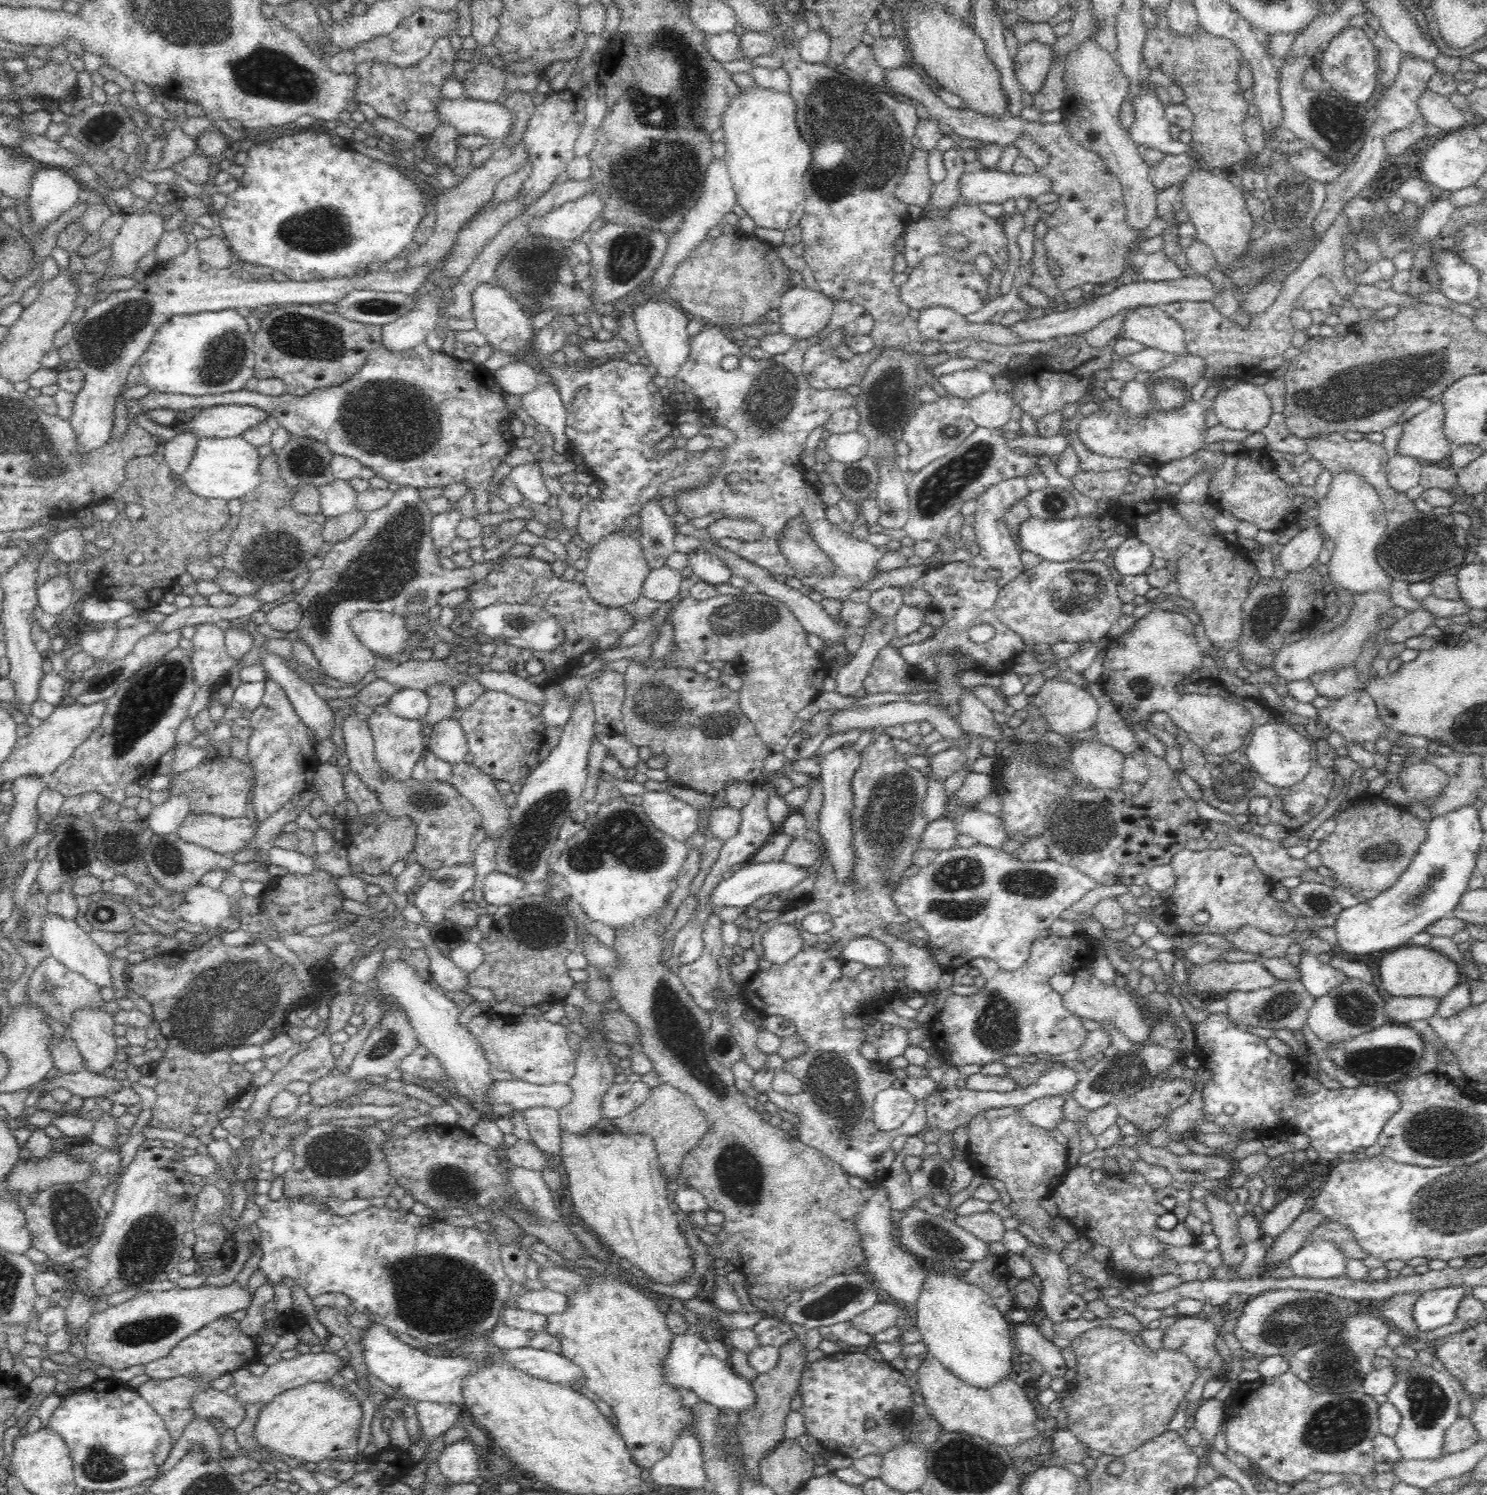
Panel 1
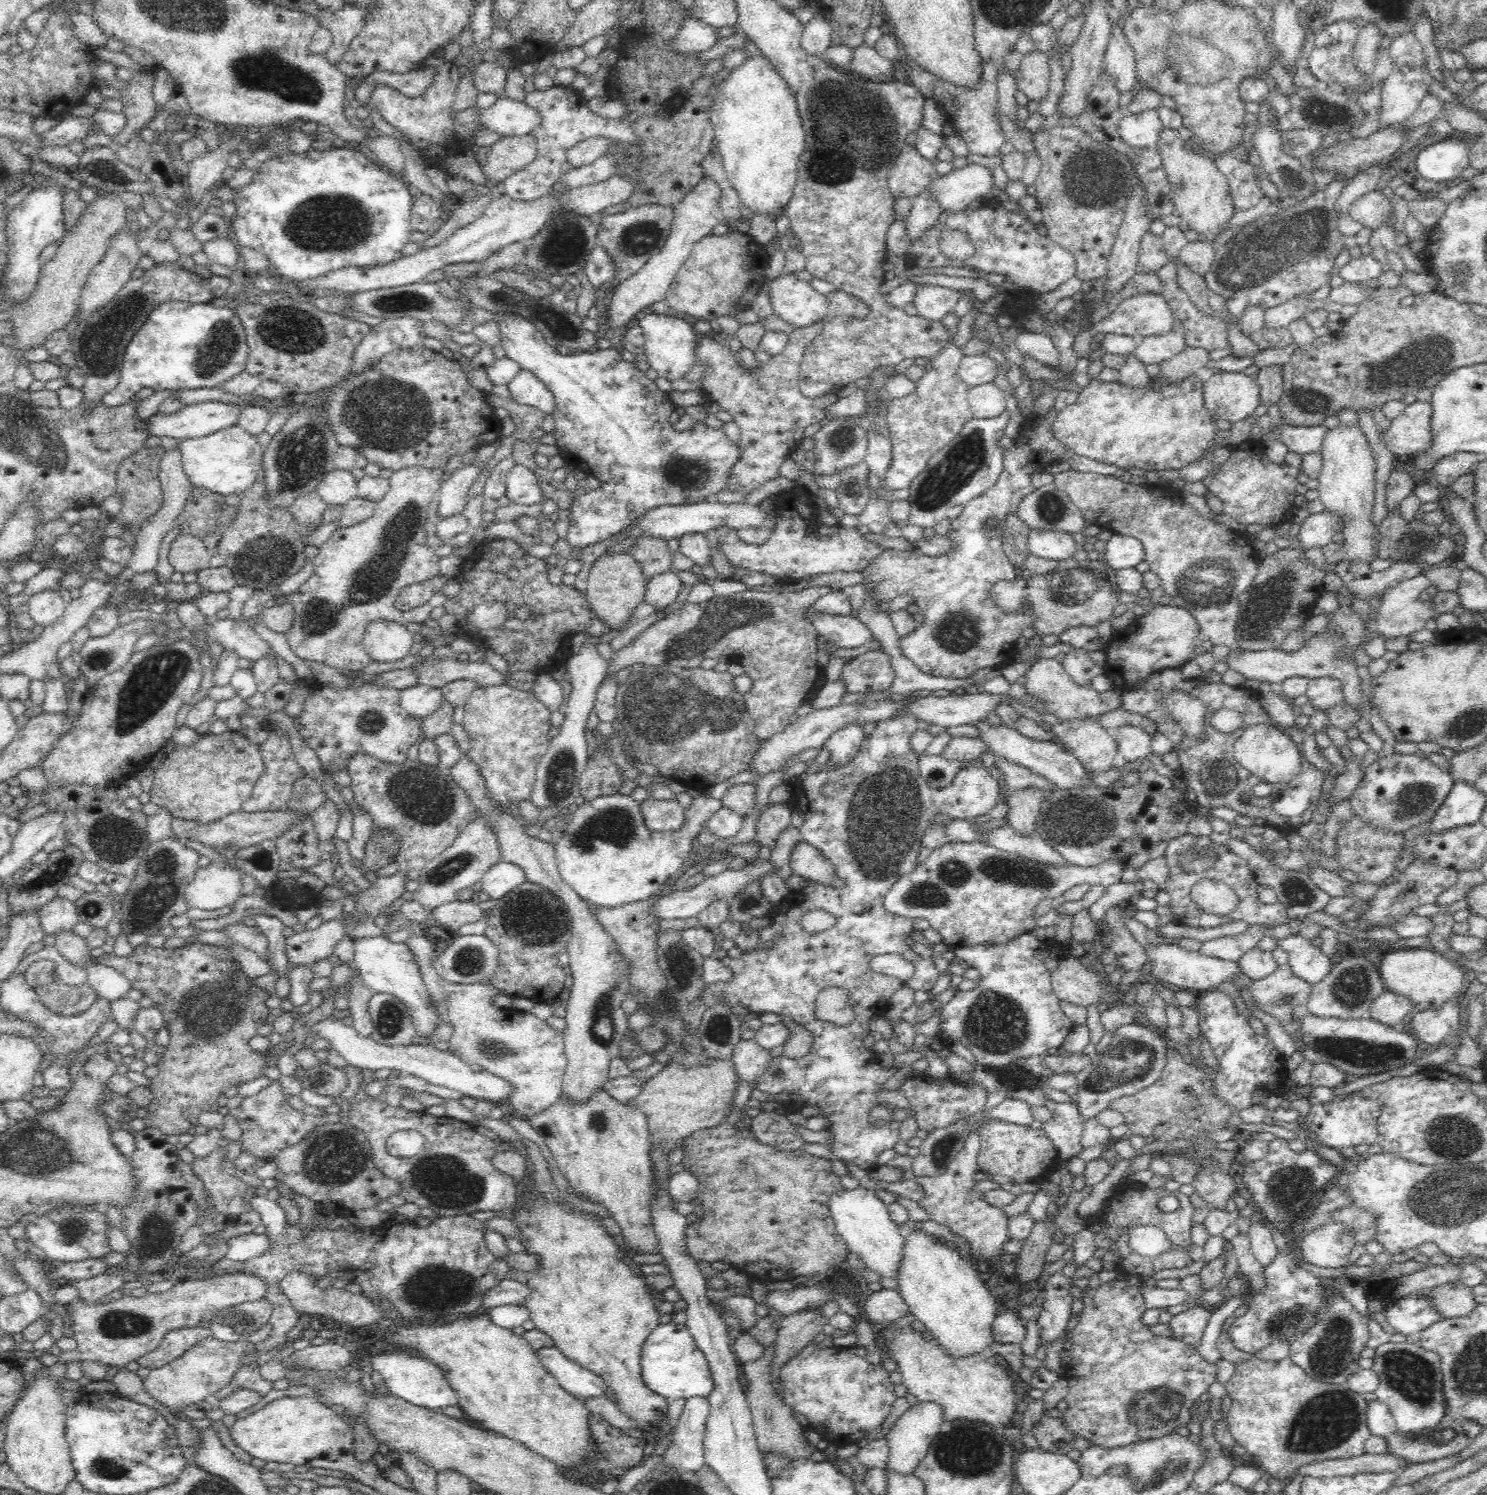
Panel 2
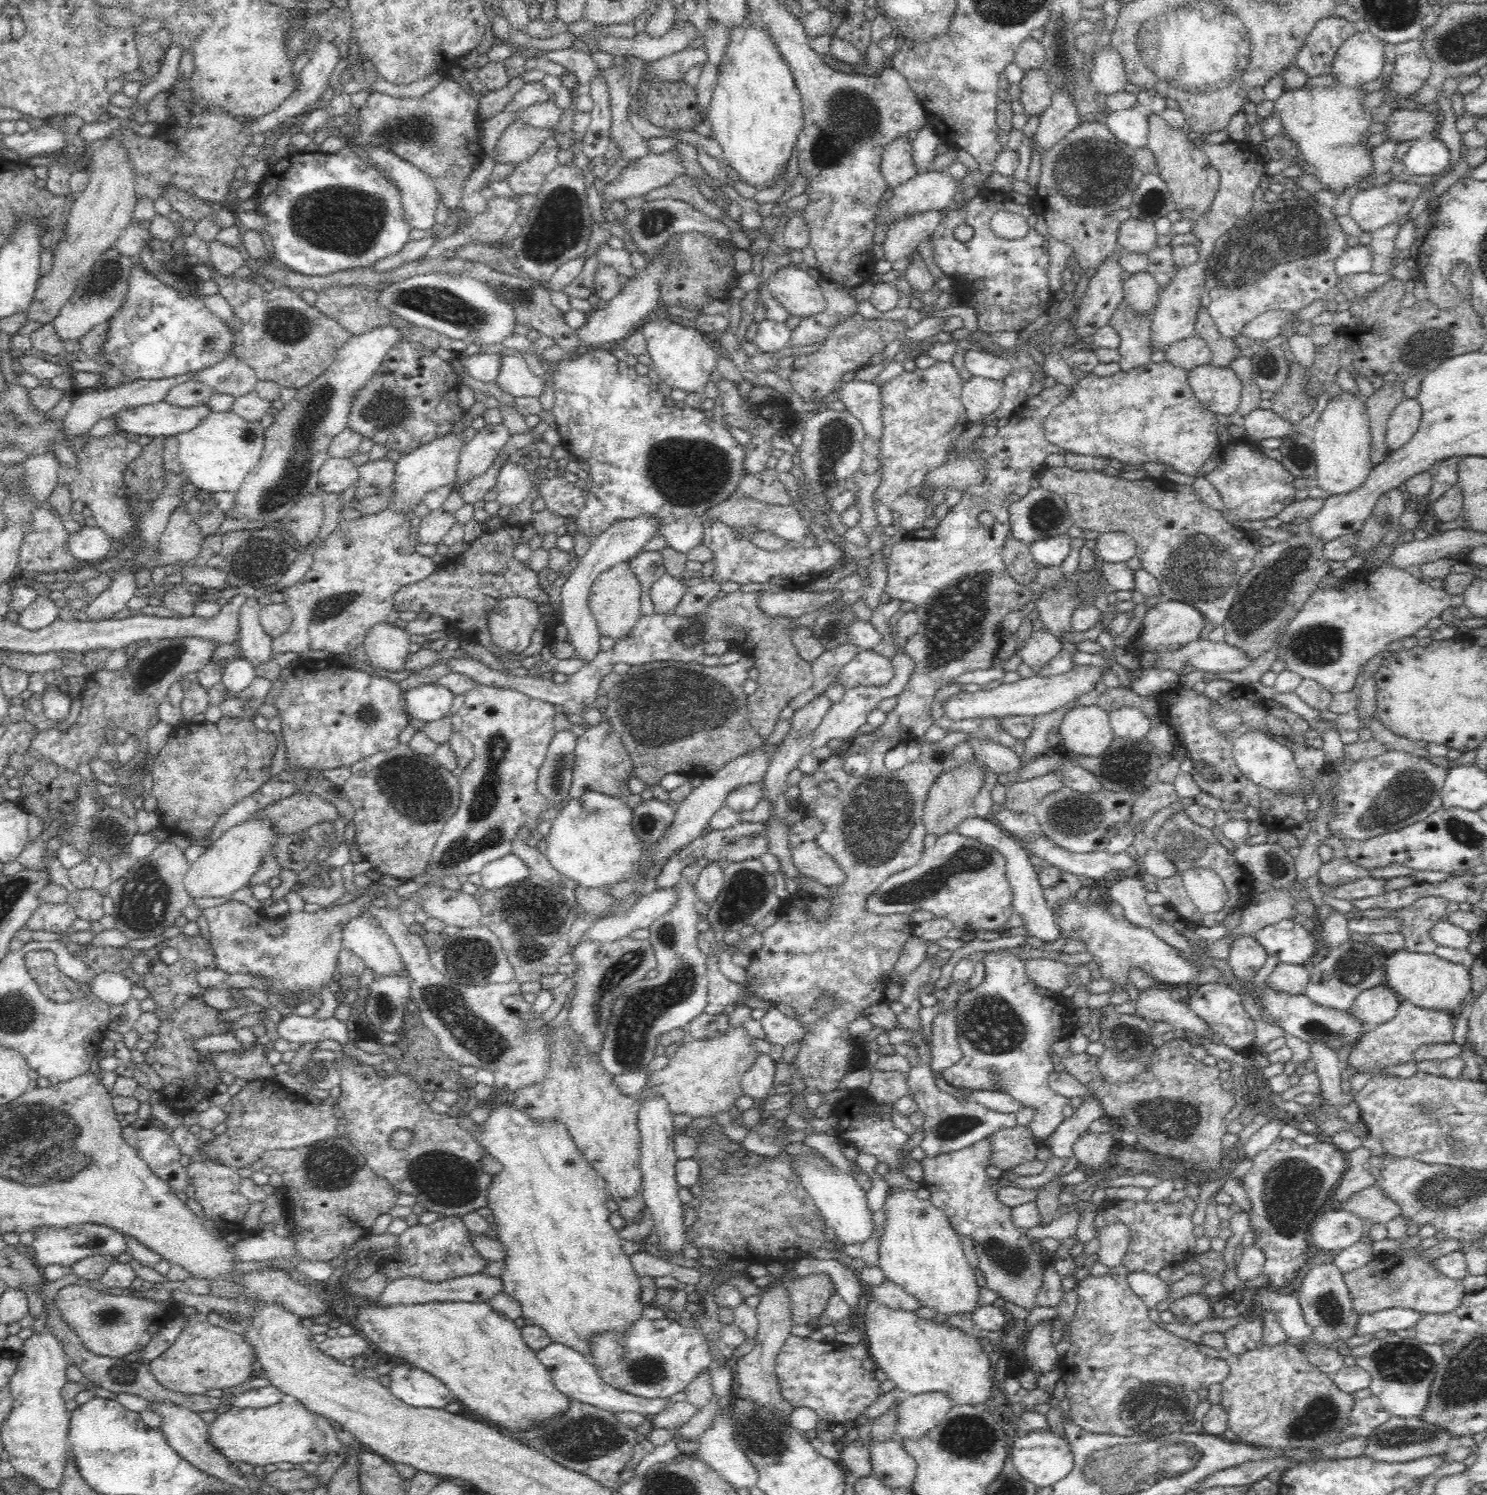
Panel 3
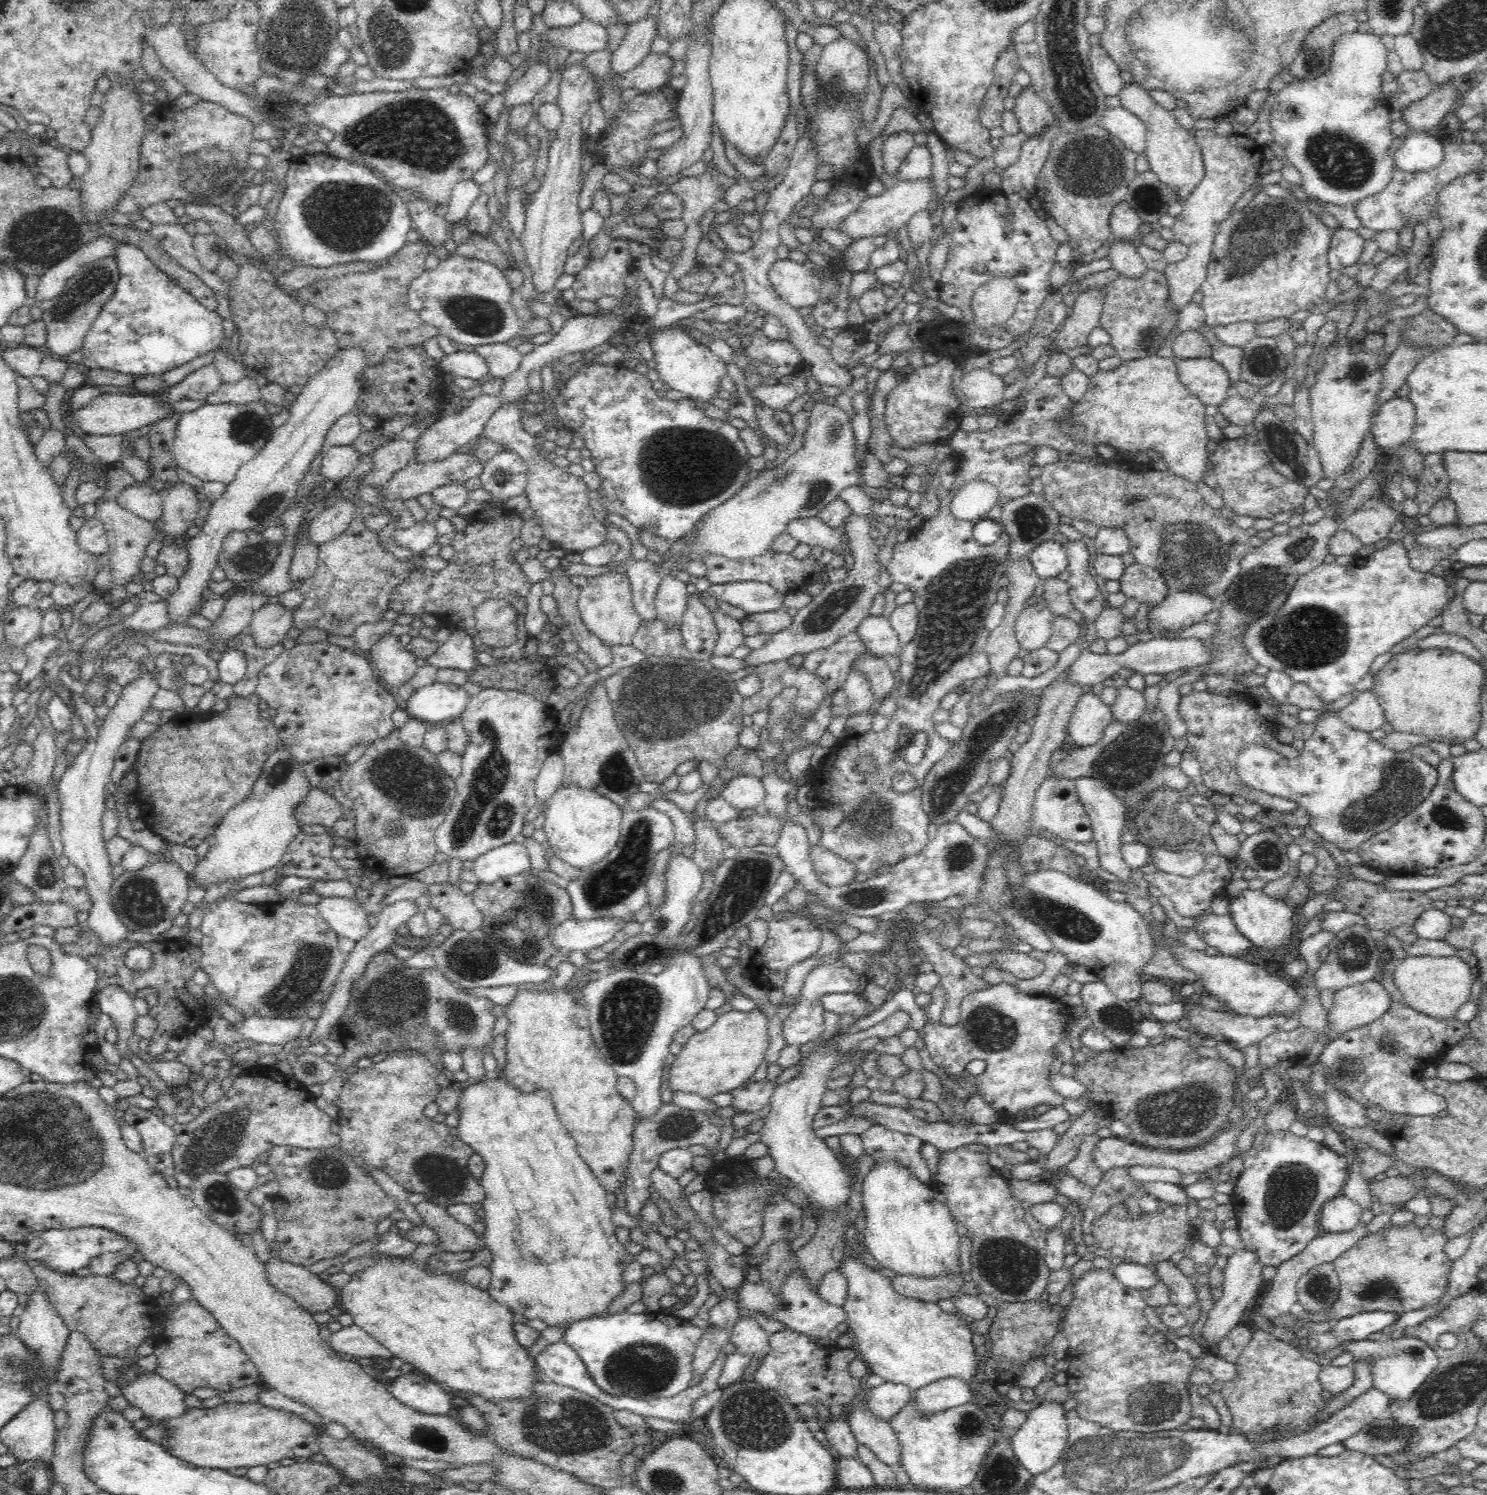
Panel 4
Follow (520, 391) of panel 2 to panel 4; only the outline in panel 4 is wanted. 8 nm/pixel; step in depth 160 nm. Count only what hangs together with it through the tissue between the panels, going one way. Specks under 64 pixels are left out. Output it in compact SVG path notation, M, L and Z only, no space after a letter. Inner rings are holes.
M515 343L477 346L475 352L485 358L489 366L489 377L506 380L520 366L523 355L516 349Z

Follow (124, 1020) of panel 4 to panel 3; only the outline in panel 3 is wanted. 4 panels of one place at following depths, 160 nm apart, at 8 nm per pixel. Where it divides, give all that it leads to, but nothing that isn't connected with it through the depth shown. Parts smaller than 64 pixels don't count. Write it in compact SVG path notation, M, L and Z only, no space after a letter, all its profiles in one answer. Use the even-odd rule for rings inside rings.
M112 971L95 975L91 983L92 994L109 1006L128 1002L132 987L133 984L129 978Z

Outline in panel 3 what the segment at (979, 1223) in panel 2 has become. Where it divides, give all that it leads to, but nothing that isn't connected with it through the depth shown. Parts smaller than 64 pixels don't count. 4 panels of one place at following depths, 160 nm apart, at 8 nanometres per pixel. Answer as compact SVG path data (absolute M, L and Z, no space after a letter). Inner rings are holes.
M984 1139L932 1160L924 1158L919 1162L922 1165L921 1186L930 1193L928 1203L944 1212L950 1227L962 1238L972 1240L987 1288L1030 1312L1042 1286L1042 1256L1047 1252L1038 1241L1028 1241L1024 1237L1024 1231L1012 1223L1011 1208L998 1201L998 1183L986 1175L990 1156L990 1141Z

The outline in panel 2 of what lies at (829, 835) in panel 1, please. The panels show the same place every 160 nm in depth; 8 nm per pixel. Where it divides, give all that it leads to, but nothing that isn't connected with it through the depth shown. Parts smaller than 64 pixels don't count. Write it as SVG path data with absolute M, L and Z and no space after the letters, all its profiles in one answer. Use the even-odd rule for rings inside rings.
M850 725L835 732L825 744L834 769L850 764L859 753L866 735L862 725Z

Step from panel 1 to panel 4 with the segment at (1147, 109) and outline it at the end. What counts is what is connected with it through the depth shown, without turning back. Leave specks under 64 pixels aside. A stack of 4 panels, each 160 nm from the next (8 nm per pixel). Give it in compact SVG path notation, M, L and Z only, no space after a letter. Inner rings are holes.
M1124 107L1107 108L1099 125L1108 131L1110 136L1120 140L1126 148L1136 154L1145 152L1147 128L1139 116L1132 114Z

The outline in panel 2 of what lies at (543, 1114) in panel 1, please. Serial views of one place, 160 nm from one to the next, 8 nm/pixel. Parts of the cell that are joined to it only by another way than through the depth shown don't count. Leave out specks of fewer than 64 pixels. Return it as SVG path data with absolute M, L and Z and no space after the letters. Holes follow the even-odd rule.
M424 936L409 937L405 941L406 947L412 951L419 964L425 987L432 996L432 1003L436 1011L440 1013L440 1019L454 1027L453 1035L447 1045L457 1048L461 1052L461 1059L469 1064L476 1063L482 1066L484 1071L491 1072L515 1086L515 1093L511 1096L508 1105L514 1108L517 1117L530 1120L552 1108L561 1098L563 1074L568 1064L565 1055L565 1040L561 1030L550 1027L546 1021L536 1017L533 1013L521 1013L514 1009L500 1009L494 1006L492 998L500 991L496 991L492 985L482 983L460 984L447 982L442 979L434 967L432 955L435 953L432 942Z

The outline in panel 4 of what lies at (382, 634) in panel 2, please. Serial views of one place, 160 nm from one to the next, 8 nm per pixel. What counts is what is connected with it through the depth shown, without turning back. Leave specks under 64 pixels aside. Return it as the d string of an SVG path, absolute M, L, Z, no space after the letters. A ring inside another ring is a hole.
M389 631L369 650L369 664L387 688L404 684L419 670L416 658L400 643L399 637Z

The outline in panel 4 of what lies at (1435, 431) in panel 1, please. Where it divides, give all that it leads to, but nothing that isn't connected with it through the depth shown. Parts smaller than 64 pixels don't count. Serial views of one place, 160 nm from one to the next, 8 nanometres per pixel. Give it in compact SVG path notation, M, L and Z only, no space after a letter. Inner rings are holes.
M1396 398L1375 410L1371 420L1372 437L1376 445L1385 449L1397 449L1408 444L1414 432L1416 410L1409 399Z

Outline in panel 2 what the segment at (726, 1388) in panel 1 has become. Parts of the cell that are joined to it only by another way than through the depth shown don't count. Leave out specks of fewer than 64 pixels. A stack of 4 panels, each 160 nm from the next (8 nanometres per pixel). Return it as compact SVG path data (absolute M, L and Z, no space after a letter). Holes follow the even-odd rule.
M662 1324L648 1337L642 1348L642 1379L650 1391L672 1402L688 1398L710 1398L716 1390L712 1371L706 1356L698 1349L690 1331L684 1324Z

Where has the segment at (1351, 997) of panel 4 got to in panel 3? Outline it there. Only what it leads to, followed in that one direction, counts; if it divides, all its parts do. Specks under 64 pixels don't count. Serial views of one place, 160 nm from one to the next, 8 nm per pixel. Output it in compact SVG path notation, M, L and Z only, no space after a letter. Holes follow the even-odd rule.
M1386 985L1377 986L1360 993L1349 1014L1364 1023L1365 1030L1372 1030L1380 1024L1387 1024L1396 1018L1400 1001L1395 992Z

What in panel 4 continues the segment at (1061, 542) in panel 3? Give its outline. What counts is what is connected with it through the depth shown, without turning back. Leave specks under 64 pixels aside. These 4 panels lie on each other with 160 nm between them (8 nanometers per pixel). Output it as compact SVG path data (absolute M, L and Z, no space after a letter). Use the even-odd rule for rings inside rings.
M1050 540L1033 549L1028 558L1040 578L1058 576L1068 566L1066 546Z

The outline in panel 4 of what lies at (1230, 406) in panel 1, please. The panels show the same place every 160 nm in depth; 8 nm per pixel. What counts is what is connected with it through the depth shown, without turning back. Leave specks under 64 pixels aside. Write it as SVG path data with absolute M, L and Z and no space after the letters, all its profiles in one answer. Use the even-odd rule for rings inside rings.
M1210 357L1176 359L1176 364L1180 381L1204 404L1204 407L1220 408L1231 397L1232 381L1224 367L1214 359Z

